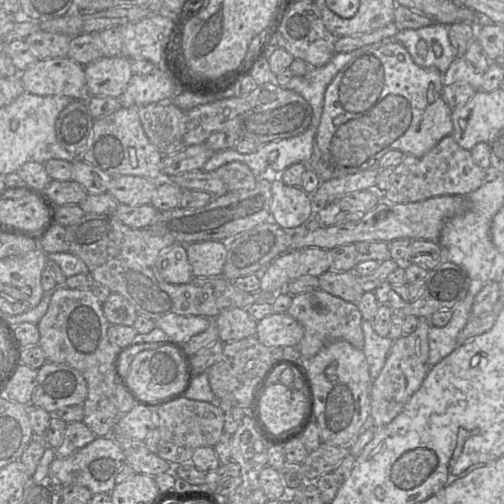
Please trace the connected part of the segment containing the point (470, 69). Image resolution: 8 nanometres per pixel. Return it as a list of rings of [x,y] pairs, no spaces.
[[[456,57],[442,76],[442,96],[451,108],[463,106],[481,90],[483,74],[479,73],[464,57]]]

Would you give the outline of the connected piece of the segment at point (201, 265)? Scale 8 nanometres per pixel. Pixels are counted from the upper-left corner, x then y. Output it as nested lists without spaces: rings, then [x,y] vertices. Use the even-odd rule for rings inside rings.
[[[204,241],[186,245],[189,263],[194,277],[223,275],[227,257],[226,242]]]

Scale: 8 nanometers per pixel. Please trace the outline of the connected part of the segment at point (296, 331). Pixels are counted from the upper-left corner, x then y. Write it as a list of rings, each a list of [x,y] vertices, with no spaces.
[[[274,312],[257,324],[256,337],[269,348],[297,346],[303,336],[303,326],[287,312]]]

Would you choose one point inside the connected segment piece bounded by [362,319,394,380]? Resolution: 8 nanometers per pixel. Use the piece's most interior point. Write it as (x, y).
(376, 348)

